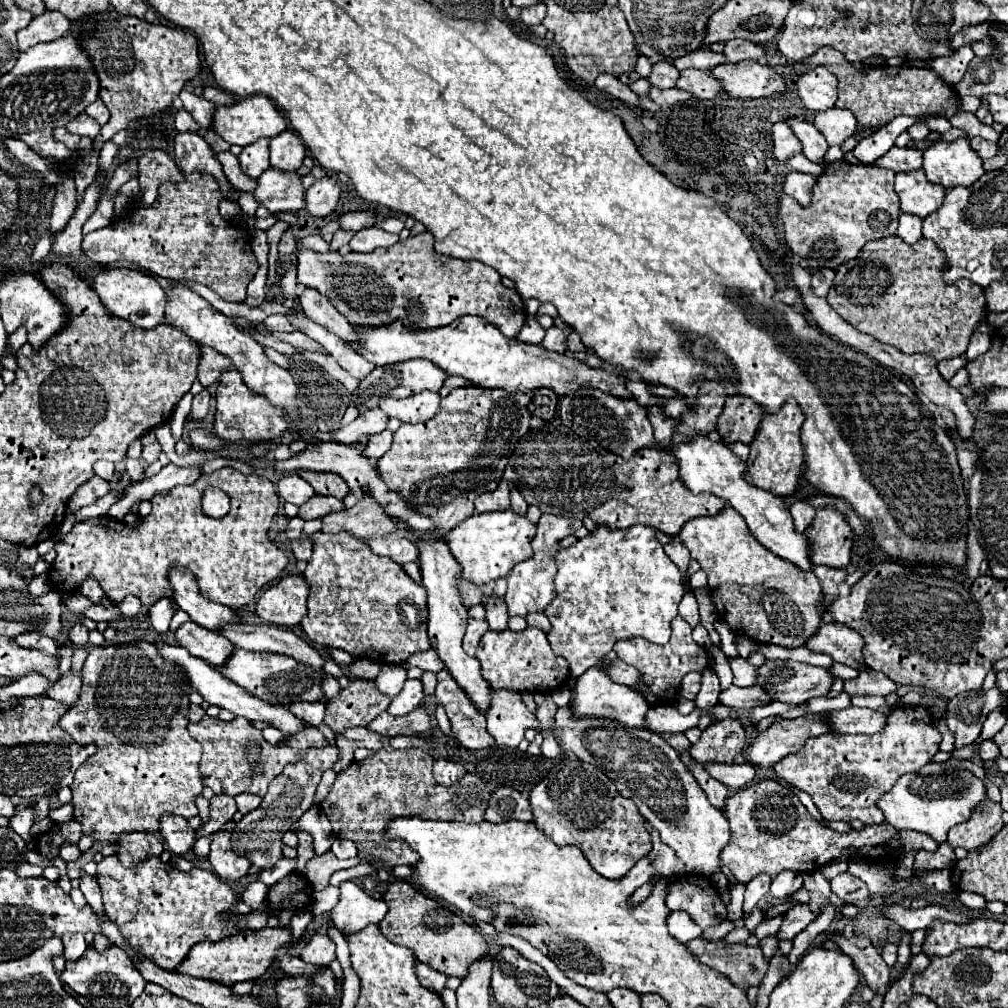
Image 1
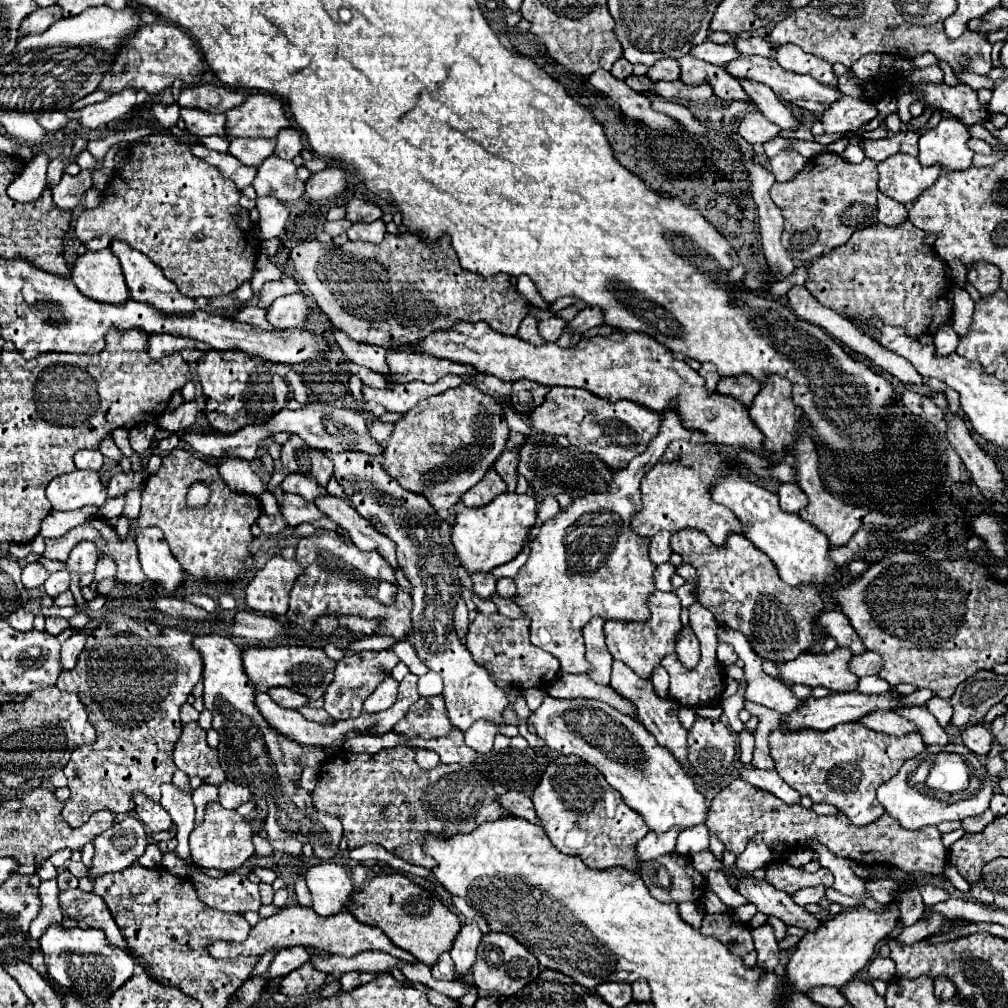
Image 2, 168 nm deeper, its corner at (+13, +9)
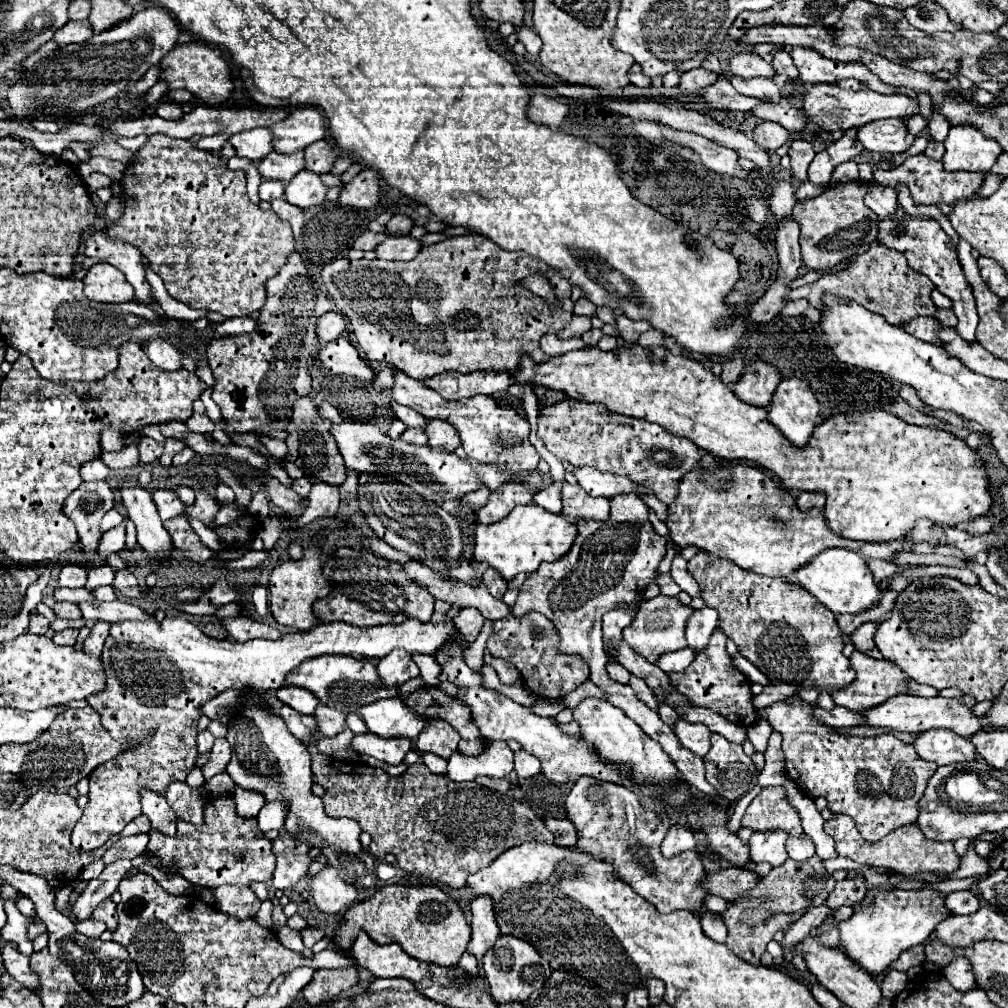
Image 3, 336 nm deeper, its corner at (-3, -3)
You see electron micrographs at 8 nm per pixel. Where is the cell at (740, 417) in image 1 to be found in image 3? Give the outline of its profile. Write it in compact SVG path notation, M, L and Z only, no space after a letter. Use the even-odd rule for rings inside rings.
M752 362L748 372L732 386L732 392L736 392L736 396L746 404L768 408L778 384L780 374L774 366L766 362Z

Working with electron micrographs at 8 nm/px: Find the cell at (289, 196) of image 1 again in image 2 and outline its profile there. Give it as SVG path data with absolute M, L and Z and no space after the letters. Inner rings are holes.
M270 156L262 162L252 186L258 196L272 194L280 202L294 202L304 194L304 182L298 178L294 162L278 156Z

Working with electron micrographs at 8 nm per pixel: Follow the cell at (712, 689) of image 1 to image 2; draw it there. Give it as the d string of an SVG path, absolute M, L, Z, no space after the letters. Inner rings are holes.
M684 626L680 630L680 636L676 636L676 654L686 668L694 668L700 660L700 644L688 626Z

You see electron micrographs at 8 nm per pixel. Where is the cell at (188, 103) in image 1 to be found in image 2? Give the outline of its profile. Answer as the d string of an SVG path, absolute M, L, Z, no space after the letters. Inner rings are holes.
M182 108L180 110L182 120L186 122L186 130L194 136L220 136L226 138L224 132L224 116L212 114L212 112L200 112L196 108Z

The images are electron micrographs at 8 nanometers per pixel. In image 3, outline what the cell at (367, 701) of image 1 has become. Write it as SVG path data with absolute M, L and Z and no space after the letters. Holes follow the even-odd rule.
M402 648L392 650L388 656L384 656L376 664L378 676L384 684L384 688L398 688L402 682L418 676L418 666L414 664L410 652L404 652Z

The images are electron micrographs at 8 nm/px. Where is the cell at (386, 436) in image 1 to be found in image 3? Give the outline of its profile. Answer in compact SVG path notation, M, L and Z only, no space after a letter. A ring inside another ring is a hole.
M408 428L400 438L402 438L404 442L408 442L408 444L418 444L418 446L428 444L428 438L426 438L426 434L424 434L420 428Z

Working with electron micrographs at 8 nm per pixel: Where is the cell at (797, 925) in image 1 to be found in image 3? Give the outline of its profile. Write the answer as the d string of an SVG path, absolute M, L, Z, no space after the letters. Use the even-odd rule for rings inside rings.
M858 878L858 880L842 880L842 882L836 882L836 888L830 892L828 900L826 900L826 906L832 908L832 910L838 910L840 906L852 906L854 902L862 900L864 894L866 894L866 880L864 878Z

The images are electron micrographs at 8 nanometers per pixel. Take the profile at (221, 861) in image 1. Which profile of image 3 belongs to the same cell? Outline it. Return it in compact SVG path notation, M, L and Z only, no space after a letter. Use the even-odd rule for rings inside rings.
M216 796L206 802L204 826L188 822L178 824L176 836L164 836L158 830L148 832L148 852L162 860L162 866L176 866L176 870L196 886L212 888L222 884L248 886L250 882L268 882L274 872L272 842L258 830L256 818L240 818L230 796Z

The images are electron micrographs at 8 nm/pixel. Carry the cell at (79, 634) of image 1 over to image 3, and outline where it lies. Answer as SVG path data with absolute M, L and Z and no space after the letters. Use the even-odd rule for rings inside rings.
M62 630L62 632L56 632L52 640L60 646L72 646L76 642L76 634L78 630Z

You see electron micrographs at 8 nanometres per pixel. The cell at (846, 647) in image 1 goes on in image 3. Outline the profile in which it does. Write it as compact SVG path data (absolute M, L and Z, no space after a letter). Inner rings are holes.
M866 622L866 624L862 624L860 628L856 628L856 630L850 634L850 640L852 640L852 644L856 646L856 650L860 650L862 654L868 654L868 656L880 660L882 654L878 652L878 648L874 648L876 644L874 644L874 640L872 640L874 630L876 630L876 622Z

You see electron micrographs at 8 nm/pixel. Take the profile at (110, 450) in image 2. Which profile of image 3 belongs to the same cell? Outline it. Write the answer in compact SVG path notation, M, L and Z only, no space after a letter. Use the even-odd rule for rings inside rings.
M104 430L100 436L100 444L102 444L102 450L106 452L120 452L124 448L122 434L116 430Z

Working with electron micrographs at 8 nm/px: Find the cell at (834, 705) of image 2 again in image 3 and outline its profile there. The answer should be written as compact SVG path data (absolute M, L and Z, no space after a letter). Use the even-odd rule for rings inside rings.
M892 696L886 702L868 708L864 712L860 712L864 716L864 726L874 726L874 728L892 728L892 730L900 730L900 732L924 732L928 728L948 728L952 732L956 732L958 736L972 736L978 730L982 730L982 720L974 718L970 708L962 706L958 698L920 698L920 696Z

